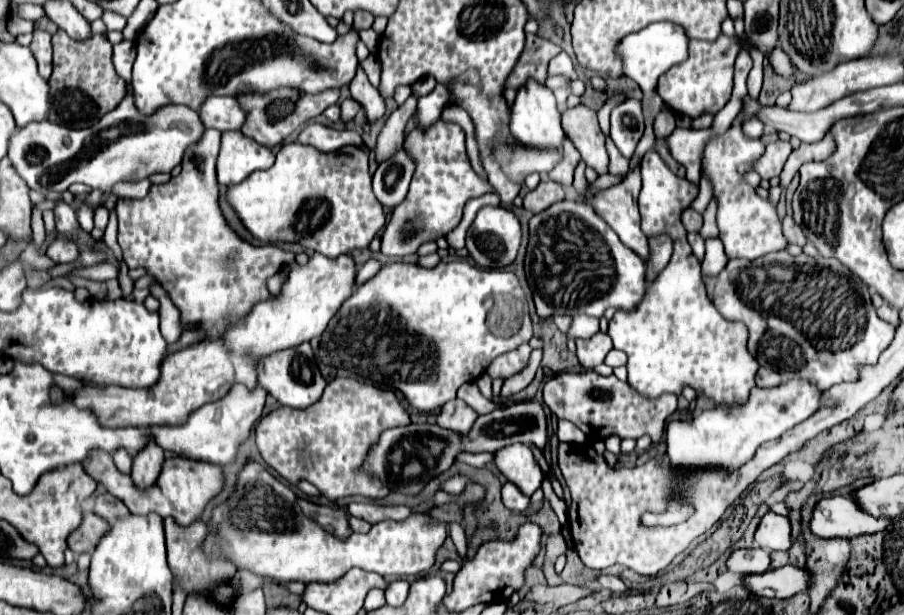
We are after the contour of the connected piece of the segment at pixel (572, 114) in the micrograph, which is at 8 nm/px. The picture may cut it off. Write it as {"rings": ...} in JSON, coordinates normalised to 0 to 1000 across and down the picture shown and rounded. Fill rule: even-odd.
{"rings":[[[648,171],[626,177],[622,187],[622,207],[635,229],[635,239],[642,246],[644,262],[662,285],[670,285],[675,262],[670,249],[670,226],[662,207],[659,180]]]}

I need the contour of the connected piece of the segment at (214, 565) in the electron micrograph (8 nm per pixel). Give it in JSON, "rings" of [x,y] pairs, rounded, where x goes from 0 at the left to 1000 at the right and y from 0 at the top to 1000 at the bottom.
{"rings":[[[184,841],[180,849],[184,889],[186,889],[186,919],[188,919],[190,932],[199,941],[199,951],[201,951],[204,961],[208,961],[208,964],[226,961],[232,948],[250,945],[250,941],[254,941],[261,932],[261,922],[257,915],[250,915],[250,909],[235,909],[232,902],[228,902],[223,896],[223,883],[230,873],[228,854],[223,847],[221,850],[217,847],[210,857],[195,854],[190,841]]]}

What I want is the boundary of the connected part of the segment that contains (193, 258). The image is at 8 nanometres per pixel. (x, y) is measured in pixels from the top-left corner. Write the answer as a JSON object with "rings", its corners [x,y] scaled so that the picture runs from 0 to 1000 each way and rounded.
{"rings":[[[228,210],[223,229],[210,239],[201,262],[199,285],[190,288],[186,298],[168,301],[159,324],[131,324],[131,398],[142,434],[159,434],[164,447],[170,447],[177,463],[186,473],[192,496],[199,502],[201,528],[210,535],[228,535],[230,551],[237,551],[250,538],[257,522],[272,515],[274,499],[285,489],[299,486],[294,470],[294,454],[303,447],[314,428],[325,421],[303,398],[281,402],[270,395],[248,359],[241,340],[241,298],[239,298],[239,255],[243,246],[246,216],[239,210]]]}

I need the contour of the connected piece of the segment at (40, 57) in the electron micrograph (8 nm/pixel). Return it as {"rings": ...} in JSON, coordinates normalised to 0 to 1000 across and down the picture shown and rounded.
{"rings":[[[38,50],[38,63],[33,70],[33,83],[38,86],[42,99],[42,115],[49,128],[58,122],[58,70],[55,70],[55,54],[51,50]]]}

